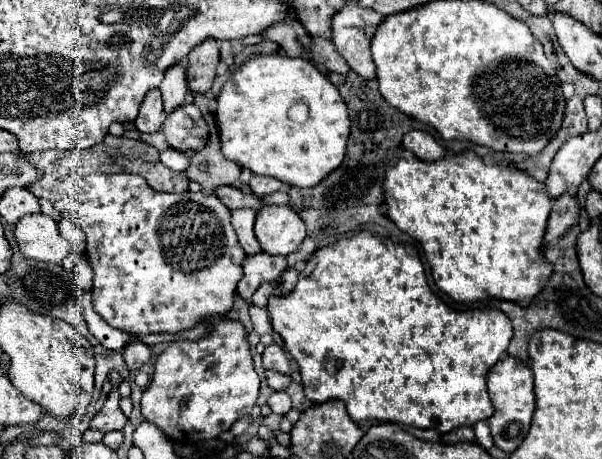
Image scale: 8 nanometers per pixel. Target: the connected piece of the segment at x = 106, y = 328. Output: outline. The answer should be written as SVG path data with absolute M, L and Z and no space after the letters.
M84 291L84 293L80 295L80 305L82 305L82 309L84 309L84 319L86 319L88 327L90 327L90 333L92 333L106 349L120 351L120 349L124 349L124 347L128 345L130 339L134 339L134 335L110 327L110 325L92 309L92 293L90 293L90 291Z

